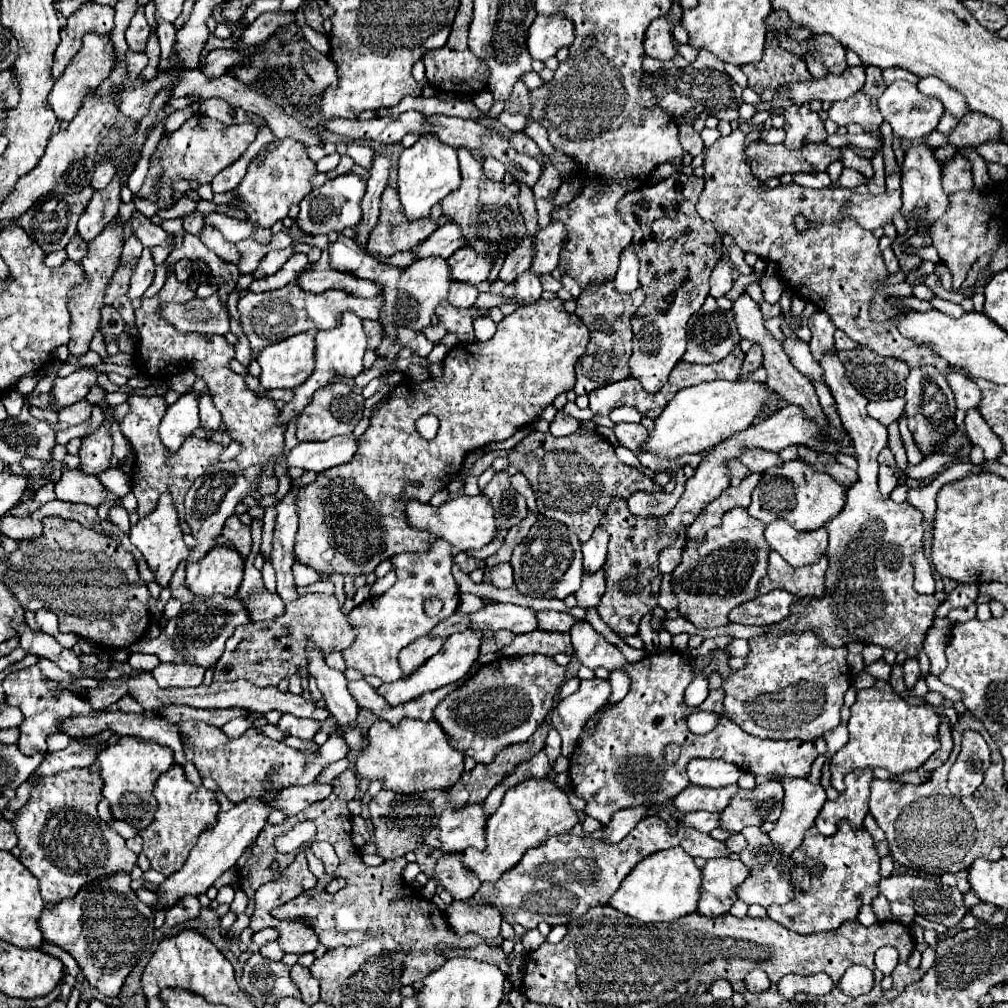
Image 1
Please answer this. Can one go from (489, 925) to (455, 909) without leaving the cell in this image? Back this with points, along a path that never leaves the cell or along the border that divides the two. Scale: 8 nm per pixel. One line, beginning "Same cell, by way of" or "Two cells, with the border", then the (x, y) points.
Same cell, by way of (470, 919)

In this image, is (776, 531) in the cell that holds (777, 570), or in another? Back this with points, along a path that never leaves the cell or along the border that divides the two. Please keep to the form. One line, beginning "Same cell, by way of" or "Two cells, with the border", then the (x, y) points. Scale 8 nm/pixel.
Two cells, with the border (772, 549), (778, 552), (793, 568), (802, 568), (803, 566), (817, 563), (826, 555)

